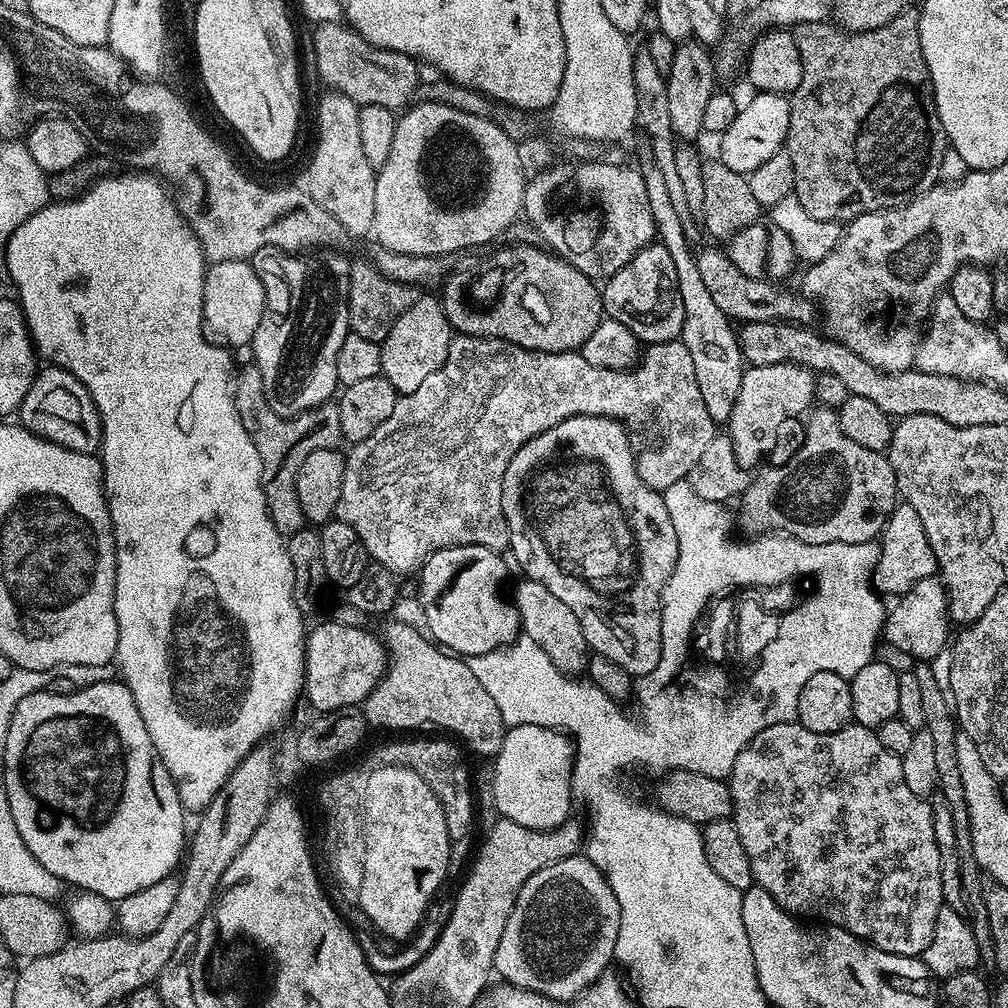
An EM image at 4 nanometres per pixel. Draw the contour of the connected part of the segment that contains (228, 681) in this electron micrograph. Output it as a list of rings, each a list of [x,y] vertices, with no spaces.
[[[120,175],[97,180],[76,200],[49,203],[22,226],[18,226],[16,233],[8,240],[8,276],[20,291],[18,303],[24,309],[24,321],[28,323],[37,353],[43,359],[45,356],[49,365],[64,368],[82,381],[100,415],[102,443],[98,449],[98,459],[104,465],[104,497],[116,543],[116,660],[120,664],[119,675],[134,698],[134,706],[138,706],[138,714],[142,714],[142,722],[146,722],[146,734],[150,734],[155,759],[164,763],[168,771],[167,779],[176,785],[185,809],[203,810],[228,781],[228,775],[235,770],[238,762],[242,762],[252,748],[267,741],[264,739],[291,714],[296,699],[299,696],[301,699],[306,616],[296,605],[296,579],[288,545],[268,513],[264,488],[260,485],[262,470],[258,450],[246,426],[242,426],[234,406],[233,353],[227,347],[212,345],[203,336],[204,251],[176,209],[175,199],[155,175]]]

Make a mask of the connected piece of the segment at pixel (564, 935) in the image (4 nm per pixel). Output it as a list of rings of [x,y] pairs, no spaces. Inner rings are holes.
[[[580,854],[566,858],[565,860],[559,860],[550,866],[546,866],[542,870],[538,870],[538,874],[531,876],[526,882],[526,886],[522,886],[522,890],[518,894],[518,898],[512,907],[510,918],[506,922],[506,930],[502,930],[502,942],[498,942],[496,963],[494,965],[495,975],[499,977],[501,981],[513,984],[519,988],[525,988],[531,992],[537,992],[543,996],[548,996],[551,1000],[572,1000],[580,995],[584,989],[591,986],[598,977],[603,976],[609,965],[613,963],[619,929],[620,907],[618,906],[618,898],[614,898],[614,890],[610,890],[608,879],[598,870],[598,866],[594,866],[588,859]]]

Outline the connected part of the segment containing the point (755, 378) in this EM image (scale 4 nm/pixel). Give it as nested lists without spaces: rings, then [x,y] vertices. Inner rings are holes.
[[[798,364],[745,367],[733,412],[726,423],[726,435],[732,440],[738,466],[745,470],[755,469],[761,463],[760,455],[775,446],[780,427],[795,416],[803,417],[813,407],[815,392],[816,376],[809,368]]]

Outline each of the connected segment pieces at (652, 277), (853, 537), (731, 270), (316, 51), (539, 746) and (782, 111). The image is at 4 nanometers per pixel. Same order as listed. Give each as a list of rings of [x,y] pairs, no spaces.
[[[653,242],[634,254],[622,270],[607,277],[603,285],[605,317],[617,320],[645,345],[665,344],[679,337],[683,326],[683,306],[678,292],[677,271],[666,246]]]
[[[813,407],[804,422],[804,441],[800,449],[785,464],[777,468],[761,467],[755,473],[757,476],[749,479],[742,493],[744,512],[749,522],[757,528],[757,533],[794,536],[808,544],[861,544],[867,540],[875,541],[884,531],[884,523],[898,503],[896,475],[887,455],[866,450],[866,446],[858,446],[858,442],[846,438],[846,434],[842,434],[840,417],[835,408]]]
[[[723,251],[704,252],[696,256],[698,271],[706,282],[706,288],[714,298],[714,304],[724,311],[733,321],[738,322],[788,322],[792,316],[792,296],[788,292],[779,292],[775,283],[765,279],[750,278],[730,262],[730,258]]]
[[[326,20],[315,25],[312,32],[312,56],[316,59],[316,72],[329,84],[333,93],[350,98],[356,104],[386,106],[393,110],[403,109],[413,103],[412,95],[420,84],[417,61],[401,52],[376,48],[369,40],[363,40],[356,29],[340,20]]]
[[[518,724],[509,727],[504,734],[504,741],[500,747],[499,752],[494,757],[494,763],[496,763],[496,773],[490,777],[490,783],[494,790],[494,808],[495,811],[500,811],[499,815],[503,819],[509,820],[510,822],[518,822],[518,826],[526,826],[530,830],[542,830],[545,832],[550,828],[556,828],[559,824],[564,823],[565,820],[569,819],[570,813],[568,812],[574,805],[574,797],[572,795],[572,762],[574,759],[574,744],[571,739],[563,731],[547,728],[546,726],[534,726],[533,724]]]
[[[756,92],[748,101],[743,101],[737,111],[734,122],[722,133],[719,133],[720,152],[718,158],[730,170],[747,174],[758,170],[762,162],[774,158],[785,147],[790,126],[790,100],[788,96],[779,96],[769,92]]]

